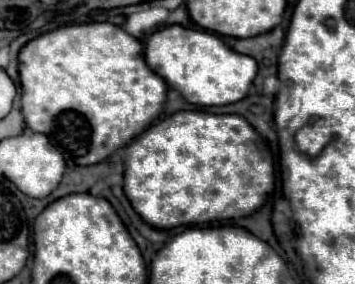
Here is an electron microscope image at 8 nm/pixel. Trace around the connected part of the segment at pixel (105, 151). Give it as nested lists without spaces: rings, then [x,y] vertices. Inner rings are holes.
[[[108,22],[66,26],[30,40],[20,50],[18,72],[26,126],[46,134],[66,160],[80,166],[106,160],[120,146],[142,134],[158,118],[166,100],[166,82],[144,64],[144,46],[140,40]]]

